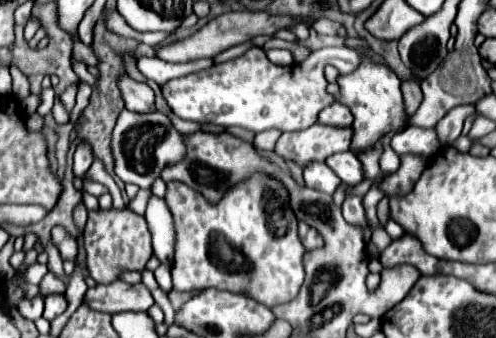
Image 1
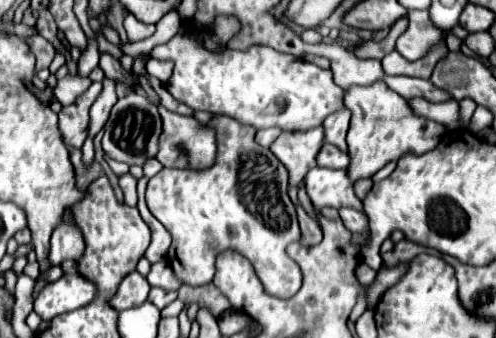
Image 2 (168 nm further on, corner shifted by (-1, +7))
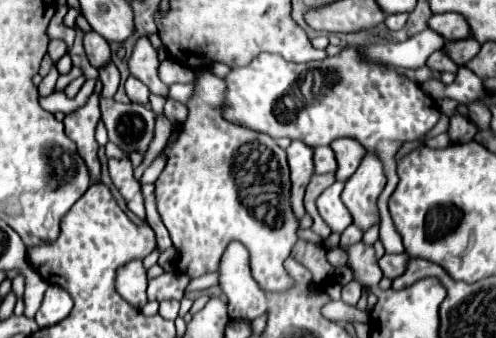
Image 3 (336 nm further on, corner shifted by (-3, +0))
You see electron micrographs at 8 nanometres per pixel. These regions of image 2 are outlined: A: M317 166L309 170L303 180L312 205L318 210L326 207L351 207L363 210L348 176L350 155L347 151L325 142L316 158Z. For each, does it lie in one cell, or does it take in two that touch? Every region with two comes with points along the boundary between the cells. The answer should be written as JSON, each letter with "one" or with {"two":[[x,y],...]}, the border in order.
{"A":{"two":[[317,165],[332,167],[346,170]]}}

